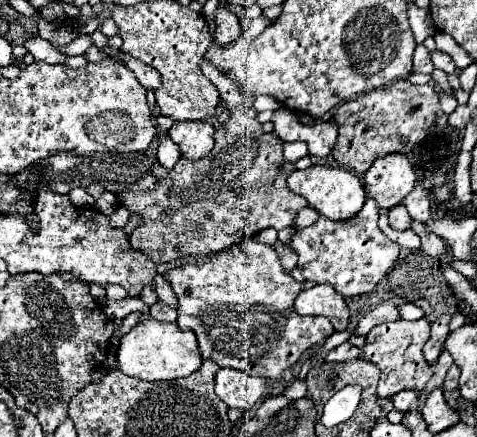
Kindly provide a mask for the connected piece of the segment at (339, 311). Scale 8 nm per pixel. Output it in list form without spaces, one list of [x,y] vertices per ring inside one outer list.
[[[314,285],[302,289],[294,299],[298,315],[324,315],[332,321],[336,331],[344,331],[350,319],[346,301],[332,289],[332,285]]]

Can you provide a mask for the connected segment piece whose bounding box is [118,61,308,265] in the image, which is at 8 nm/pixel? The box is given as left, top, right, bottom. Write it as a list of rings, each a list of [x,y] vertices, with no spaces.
[[[202,61],[202,73],[216,86],[220,98],[227,103],[227,109],[231,112],[230,121],[218,127],[214,133],[216,145],[212,153],[208,153],[198,161],[182,157],[178,165],[168,173],[168,177],[162,179],[160,185],[156,185],[156,189],[148,193],[124,191],[118,195],[120,205],[128,207],[132,213],[142,215],[142,223],[132,233],[132,241],[130,241],[132,247],[152,257],[156,265],[186,255],[224,251],[234,243],[240,243],[246,237],[252,237],[266,227],[274,227],[274,229],[290,227],[296,211],[308,205],[302,197],[298,197],[286,187],[286,179],[294,171],[294,163],[284,159],[282,141],[274,133],[264,133],[262,123],[258,121],[258,113],[252,107],[250,109],[245,107],[241,92],[227,75],[218,73],[218,69],[208,65],[208,61]]]

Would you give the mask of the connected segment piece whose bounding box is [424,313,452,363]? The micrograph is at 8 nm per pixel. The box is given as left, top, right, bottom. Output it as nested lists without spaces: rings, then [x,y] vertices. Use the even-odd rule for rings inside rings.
[[[442,313],[434,323],[432,323],[432,331],[430,331],[430,339],[426,341],[426,345],[424,345],[424,357],[426,357],[426,361],[436,361],[438,359],[438,355],[440,355],[440,351],[442,351],[442,347],[444,347],[444,341],[446,341],[446,337],[448,337],[448,323],[450,323],[450,319],[452,319],[452,315],[450,313]]]

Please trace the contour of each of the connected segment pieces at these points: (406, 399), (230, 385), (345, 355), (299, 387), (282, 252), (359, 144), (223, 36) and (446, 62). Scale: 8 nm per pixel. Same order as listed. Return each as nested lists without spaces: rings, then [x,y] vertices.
[[[400,391],[392,397],[392,403],[394,403],[394,409],[396,411],[414,411],[418,409],[418,393],[408,393],[408,391]]]
[[[218,369],[216,395],[228,405],[240,411],[248,411],[262,397],[266,387],[264,377],[254,377],[238,369]]]
[[[342,343],[342,345],[338,345],[336,349],[332,349],[326,355],[326,361],[340,363],[340,361],[350,361],[350,359],[358,359],[358,357],[360,357],[360,349],[358,347],[352,347],[350,343]]]
[[[294,381],[290,387],[284,389],[282,395],[288,397],[288,399],[300,399],[300,397],[306,395],[306,383],[304,381]]]
[[[280,241],[274,244],[274,250],[280,255],[281,265],[284,270],[290,274],[297,265],[298,256],[292,249],[286,247]]]
[[[400,79],[384,89],[376,89],[368,95],[360,95],[354,101],[342,103],[334,109],[332,121],[338,125],[338,143],[334,159],[356,173],[364,173],[376,157],[388,153],[408,153],[428,127],[434,125],[440,99],[430,85],[412,85],[408,79]]]
[[[220,5],[216,9],[216,37],[214,37],[214,43],[228,45],[240,35],[240,31],[242,31],[242,27],[240,27],[240,21],[236,19],[236,15],[230,13],[228,9],[224,9],[224,5]]]
[[[438,49],[430,51],[430,59],[432,59],[432,63],[434,63],[434,67],[436,67],[436,69],[446,71],[448,75],[456,71],[456,65],[454,65],[452,57],[450,57],[450,55],[446,55],[446,53],[442,53],[442,51],[438,51]]]

